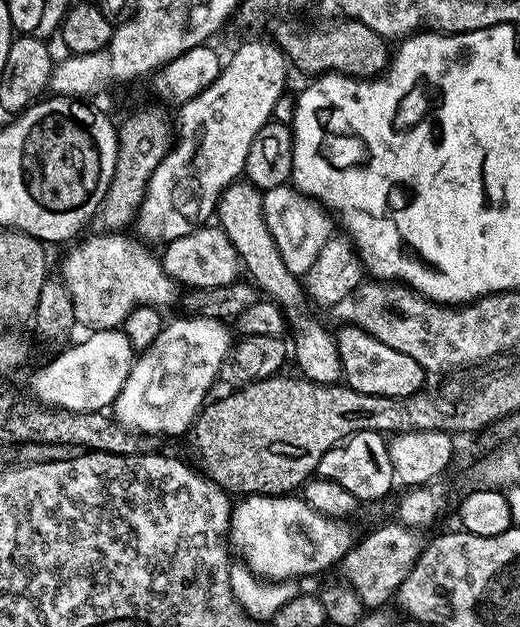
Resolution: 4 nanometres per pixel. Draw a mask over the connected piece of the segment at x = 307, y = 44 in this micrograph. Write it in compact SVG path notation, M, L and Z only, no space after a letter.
M342 19L330 23L330 28L313 28L304 32L297 24L281 24L277 28L275 43L285 53L294 69L306 72L306 77L316 78L322 74L340 74L358 78L382 75L389 67L391 48L387 40L357 19Z

